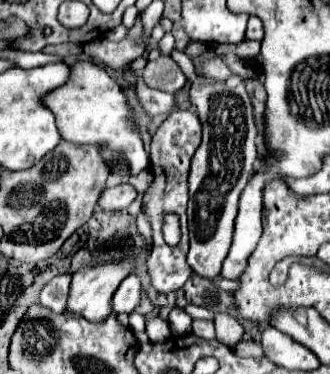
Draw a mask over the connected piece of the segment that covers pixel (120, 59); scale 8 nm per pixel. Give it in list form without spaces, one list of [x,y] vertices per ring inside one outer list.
[[[137,16],[135,26],[129,30],[129,34],[123,40],[119,40],[119,42],[111,42],[107,38],[93,40],[83,46],[83,52],[95,64],[105,64],[115,70],[125,70],[129,62],[143,56],[143,52],[145,52],[145,46],[139,44],[141,36],[143,36],[143,24],[141,24],[141,18]]]

